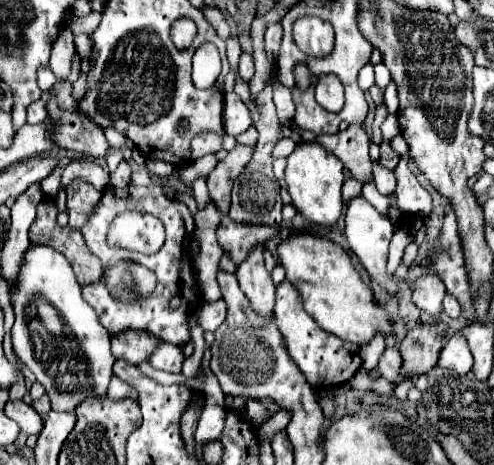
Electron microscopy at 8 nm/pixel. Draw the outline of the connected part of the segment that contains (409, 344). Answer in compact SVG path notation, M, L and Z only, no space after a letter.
M418 325L406 333L400 343L404 379L414 379L436 367L442 341L446 337L446 325Z

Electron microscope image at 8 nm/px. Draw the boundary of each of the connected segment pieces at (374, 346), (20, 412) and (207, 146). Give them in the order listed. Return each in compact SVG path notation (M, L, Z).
M377 334L370 343L360 348L359 355L362 359L362 367L370 372L371 376L372 369L376 369L385 348L385 339L381 334Z
M18 399L18 401L8 401L4 413L6 413L10 419L14 419L14 421L20 425L20 431L26 433L26 435L40 433L40 429L42 429L42 419L40 419L40 415L36 413L36 409L34 409L32 405L26 405L22 399Z
M206 133L206 135L194 137L194 143L192 143L192 159L198 159L198 157L202 157L206 153L220 151L222 149L222 141L224 141L224 137L222 135L216 135L216 133Z

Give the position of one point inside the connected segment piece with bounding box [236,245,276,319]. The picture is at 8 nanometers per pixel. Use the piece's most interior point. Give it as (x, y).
(252, 275)

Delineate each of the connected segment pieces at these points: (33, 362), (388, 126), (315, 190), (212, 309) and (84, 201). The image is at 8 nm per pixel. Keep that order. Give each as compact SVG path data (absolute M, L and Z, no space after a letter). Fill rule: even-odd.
M30 243L28 253L24 253L24 265L20 265L20 277L16 277L16 285L8 289L8 297L16 315L12 327L14 351L36 375L36 381L44 385L52 409L74 411L86 397L106 395L116 361L110 351L110 337L94 309L82 299L68 259L48 245ZM40 301L46 301L56 311L56 327L42 321Z
M392 113L386 117L386 121L382 123L382 135L384 135L384 141L392 141L394 135L398 135L400 129L398 129L398 117Z
M300 143L288 157L288 167L286 167L286 183L288 183L288 193L292 197L292 205L300 215L304 215L310 223L316 225L334 225L340 215L342 215L342 183L344 183L344 165L342 161L320 147L318 143Z
M222 299L214 303L204 303L200 313L200 325L204 331L216 331L224 319L226 319L226 303Z
M72 181L66 187L66 195L68 195L66 213L70 219L70 227L82 229L84 221L88 221L88 217L92 215L92 209L98 205L102 193L96 191L86 181Z

